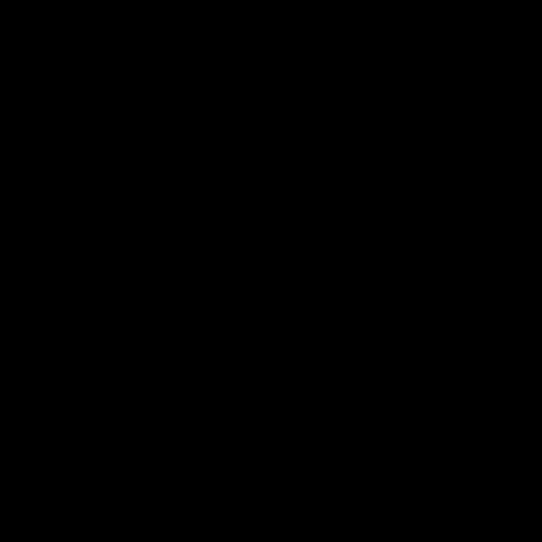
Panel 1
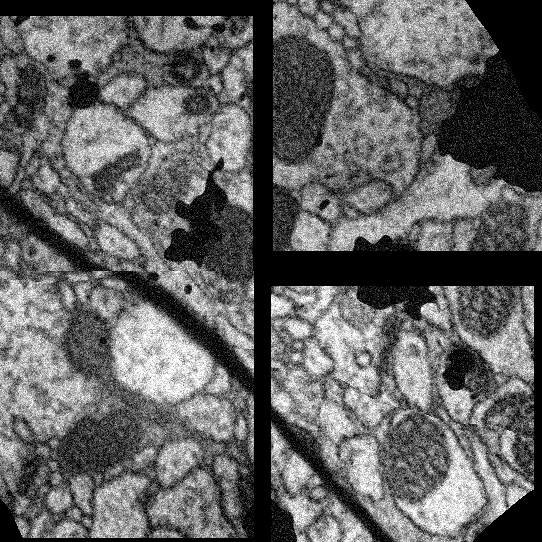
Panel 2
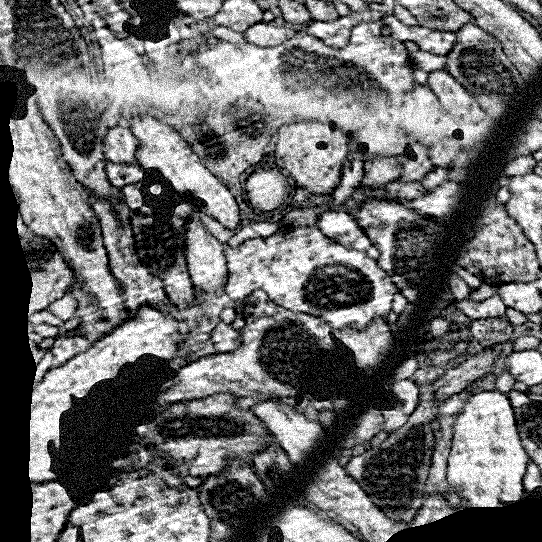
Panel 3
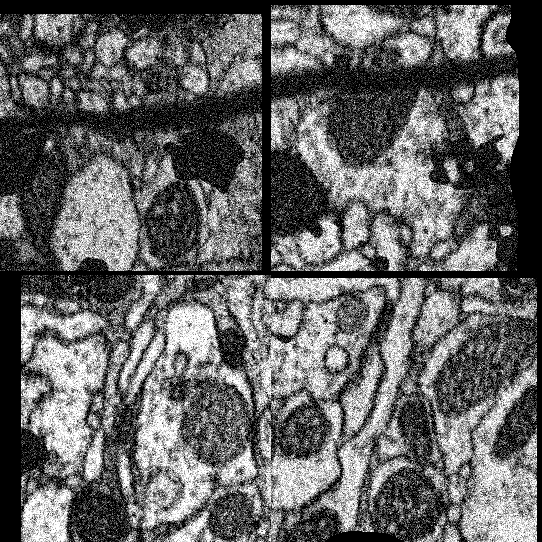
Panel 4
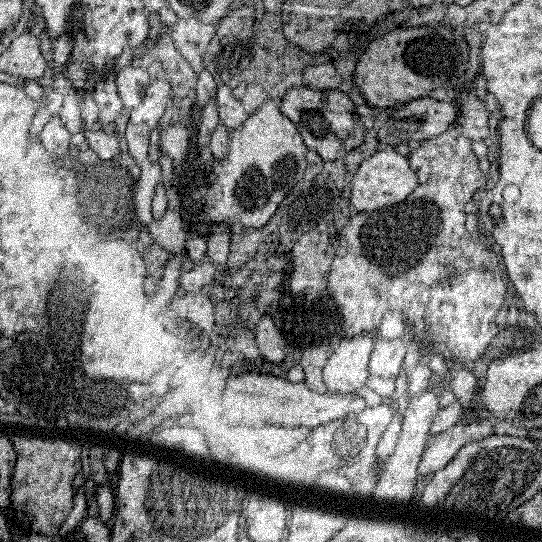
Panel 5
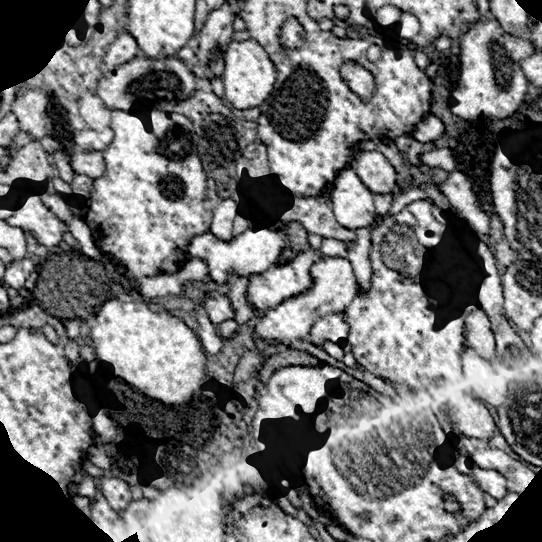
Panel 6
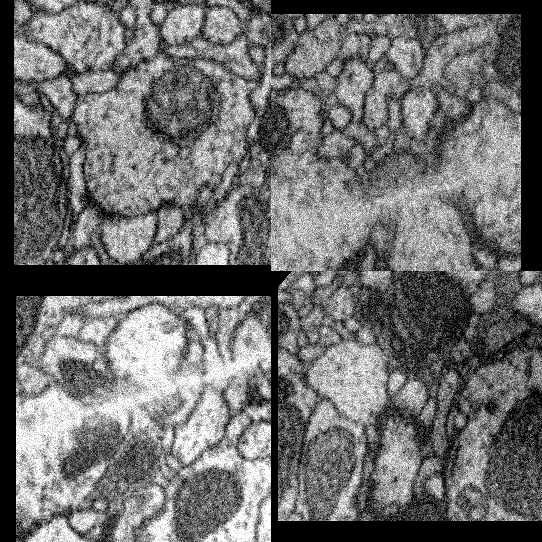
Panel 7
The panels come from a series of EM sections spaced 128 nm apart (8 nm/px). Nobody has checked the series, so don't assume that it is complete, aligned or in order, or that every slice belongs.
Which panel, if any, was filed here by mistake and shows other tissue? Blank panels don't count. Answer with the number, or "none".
3

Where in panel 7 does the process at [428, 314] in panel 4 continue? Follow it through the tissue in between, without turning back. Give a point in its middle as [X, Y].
[261, 27]

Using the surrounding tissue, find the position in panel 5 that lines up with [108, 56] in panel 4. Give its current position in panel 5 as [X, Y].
[138, 101]

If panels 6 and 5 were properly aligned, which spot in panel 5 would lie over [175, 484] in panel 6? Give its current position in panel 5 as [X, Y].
[37, 414]

